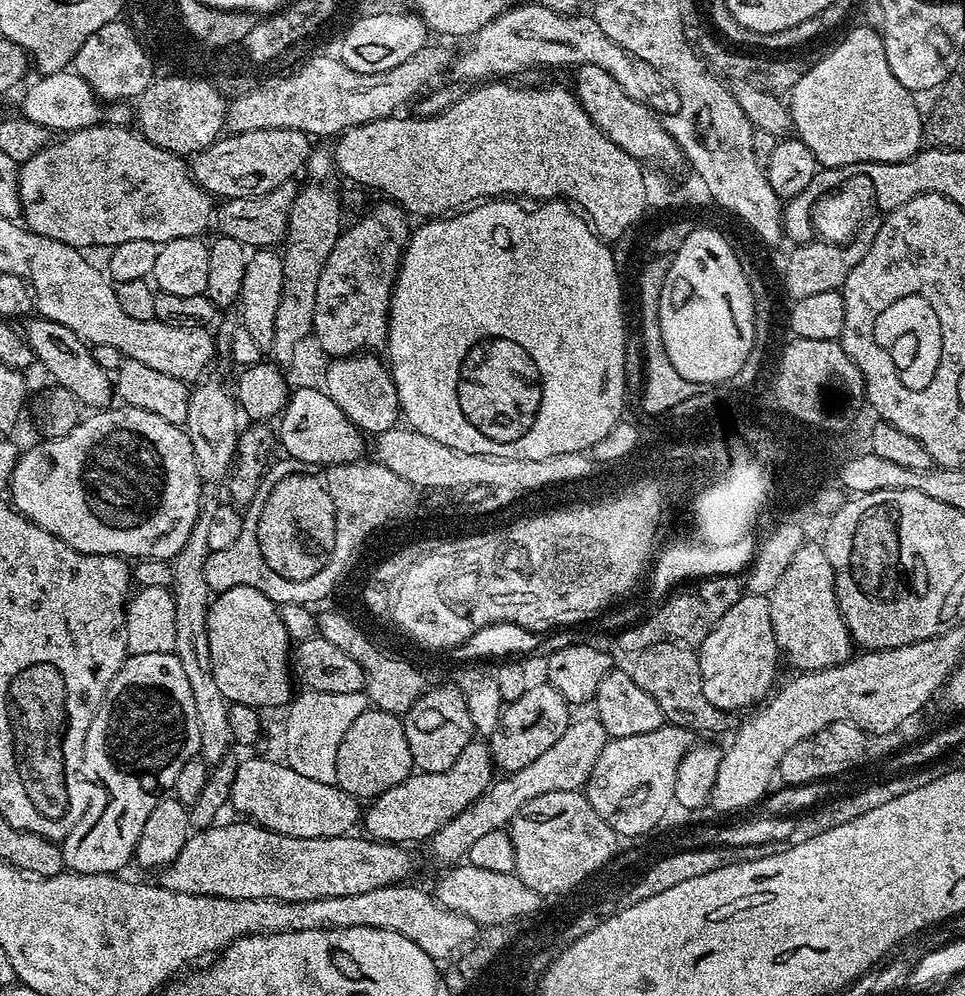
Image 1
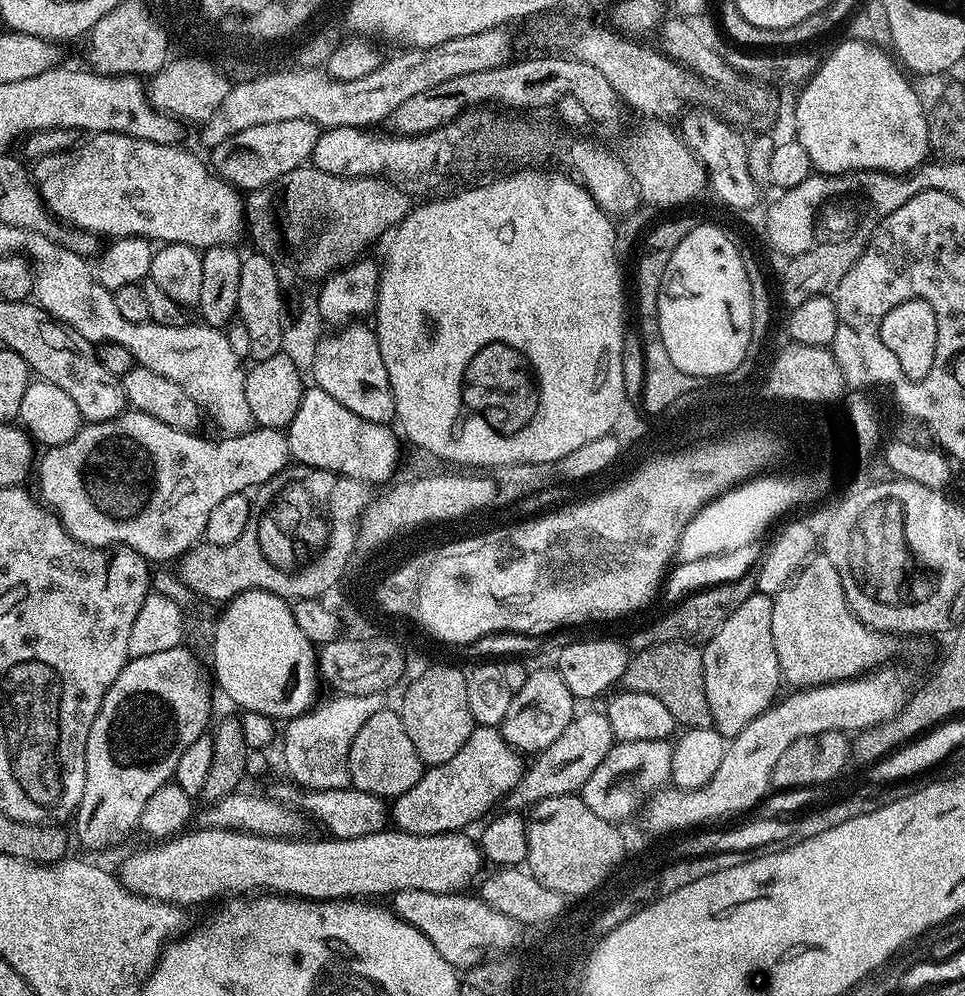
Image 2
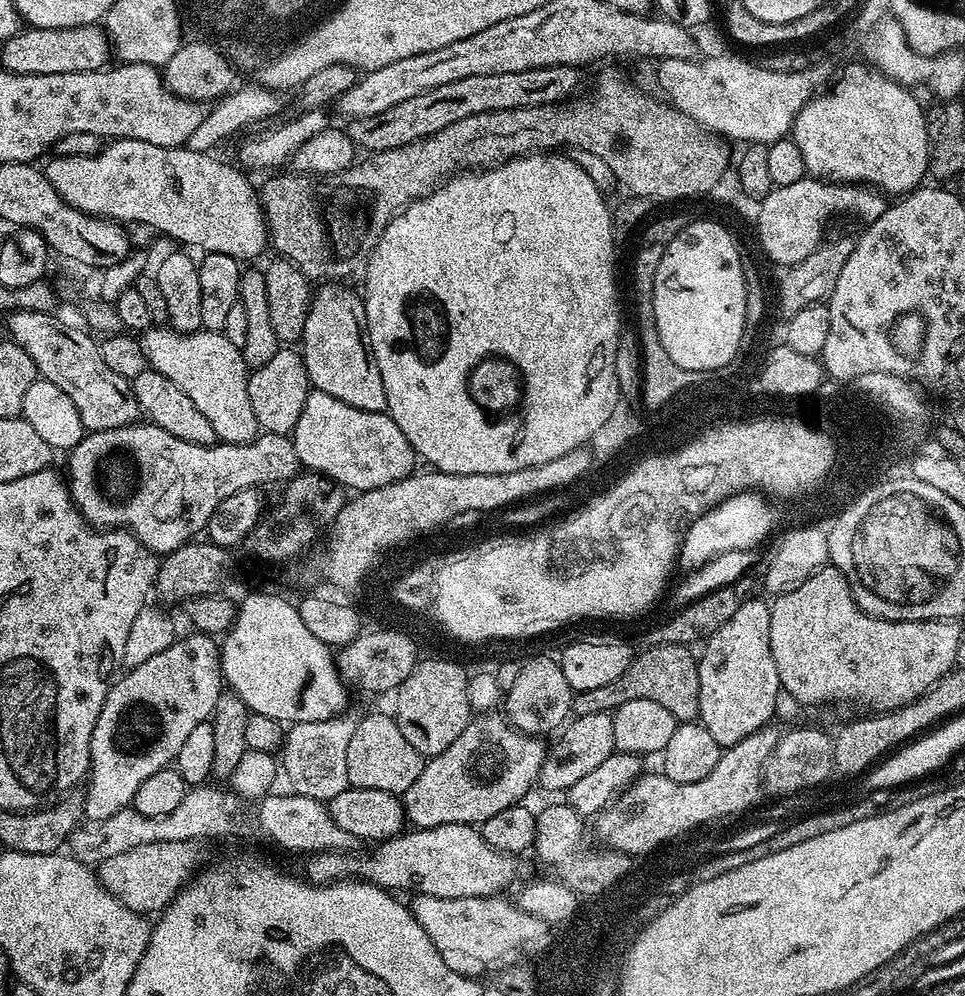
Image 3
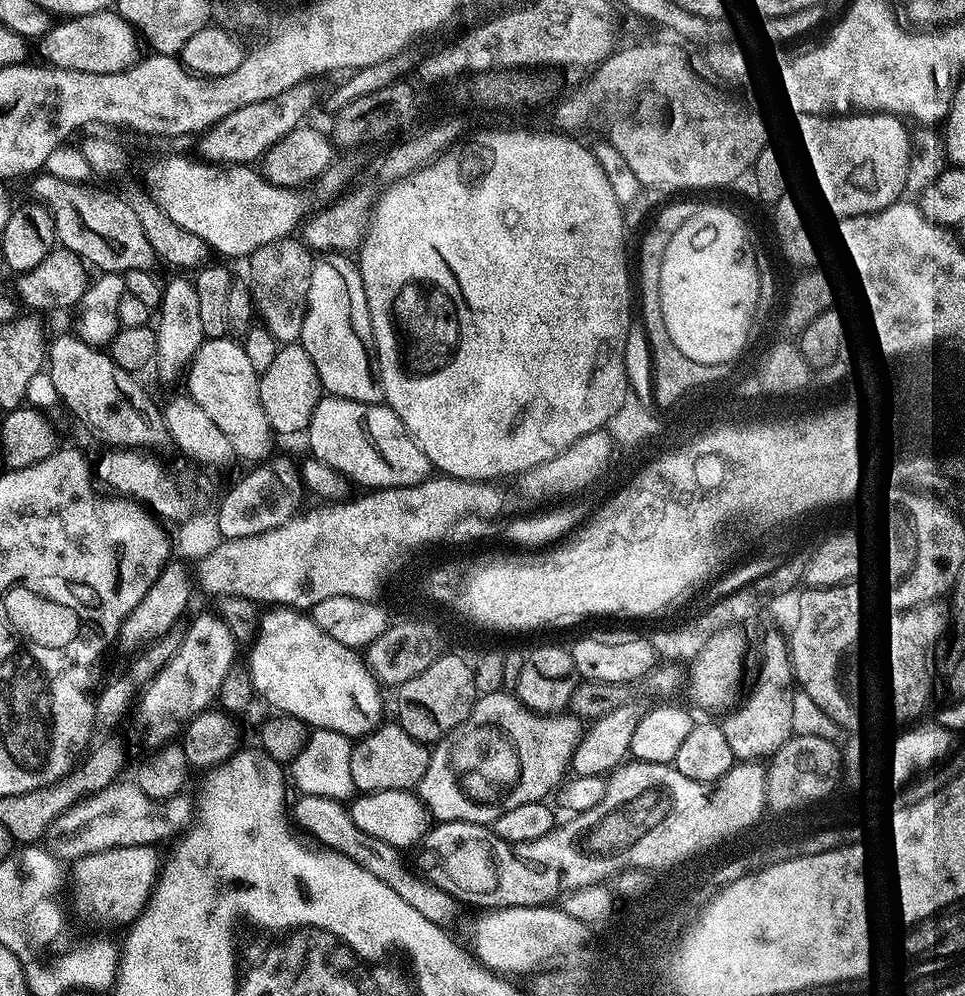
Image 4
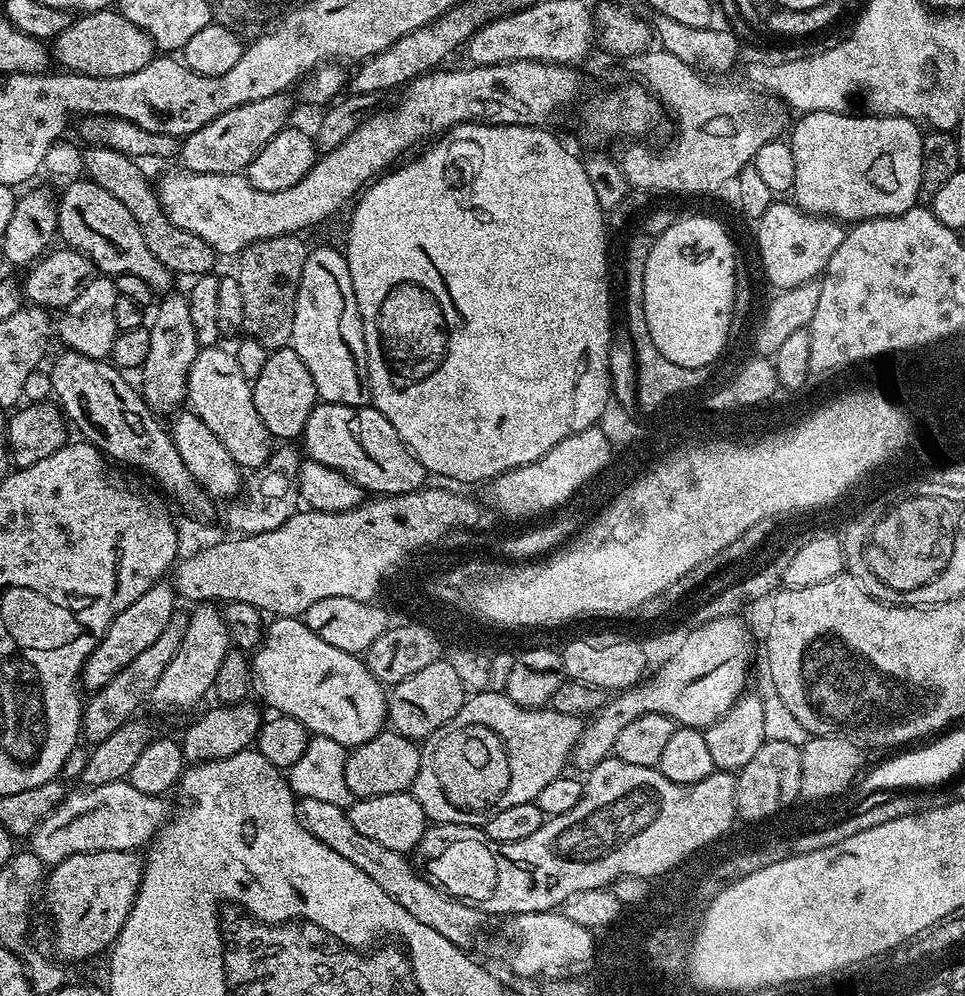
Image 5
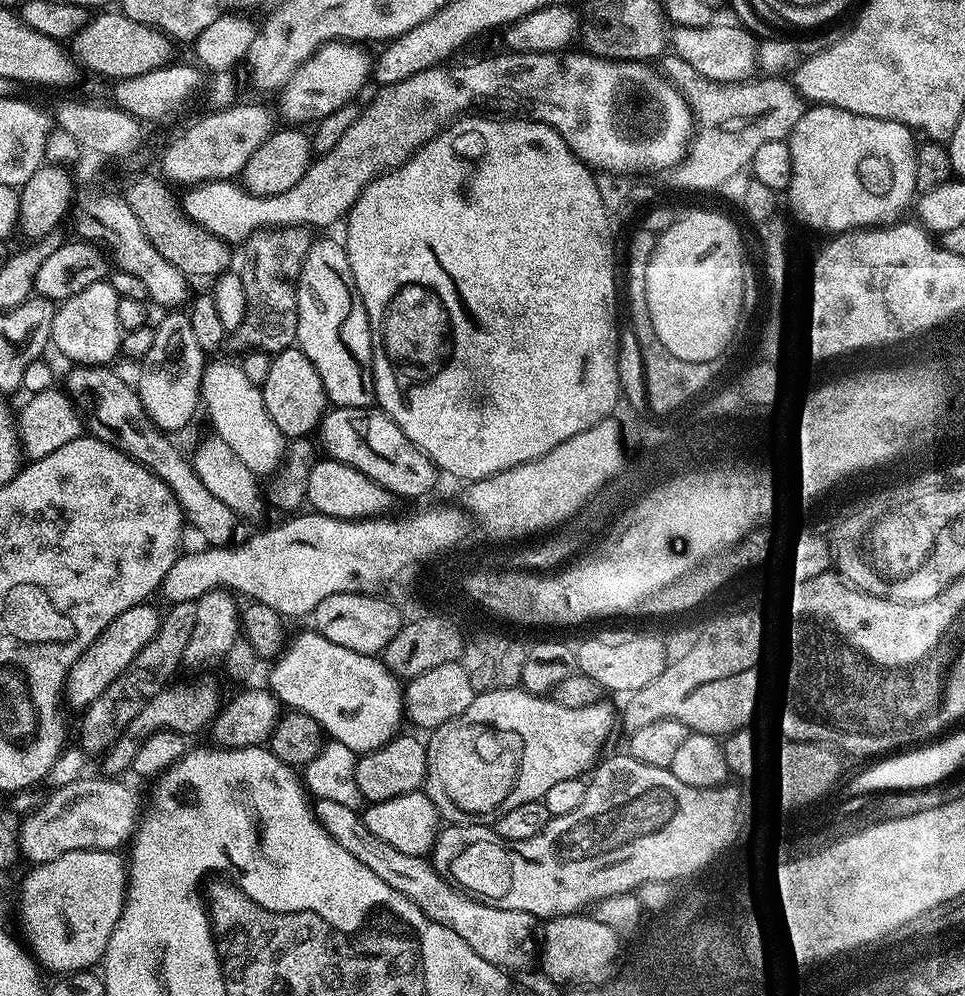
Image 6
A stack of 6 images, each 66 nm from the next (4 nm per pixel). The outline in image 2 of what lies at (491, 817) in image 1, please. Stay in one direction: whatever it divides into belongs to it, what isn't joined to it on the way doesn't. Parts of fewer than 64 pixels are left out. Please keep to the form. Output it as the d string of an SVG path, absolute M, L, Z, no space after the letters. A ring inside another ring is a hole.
M600 711L575 715L566 730L533 759L536 760L533 764L529 763L525 767L523 776L506 797L507 807L524 810L548 797L577 793L583 789L586 778L601 764L610 748L608 717L605 713Z

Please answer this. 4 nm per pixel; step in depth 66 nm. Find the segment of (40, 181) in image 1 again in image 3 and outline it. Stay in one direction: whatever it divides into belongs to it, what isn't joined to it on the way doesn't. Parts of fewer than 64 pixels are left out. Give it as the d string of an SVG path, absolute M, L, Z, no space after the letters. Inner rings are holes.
M114 140L105 143L98 154L93 156L52 156L48 165L43 165L42 171L45 178L54 186L54 190L70 206L82 210L88 216L100 216L103 220L114 220L125 226L131 224L145 224L148 228L153 228L156 232L161 232L164 236L169 236L172 240L177 240L177 245L187 246L189 249L201 248L201 253L217 252L218 254L229 255L239 262L252 260L265 247L269 247L269 235L267 222L264 218L264 211L261 208L257 185L252 185L235 163L227 164L224 160L219 160L216 154L211 151L199 153L195 150L188 150L185 146L179 148L163 148L162 146L150 146L150 142L138 142L137 140Z

